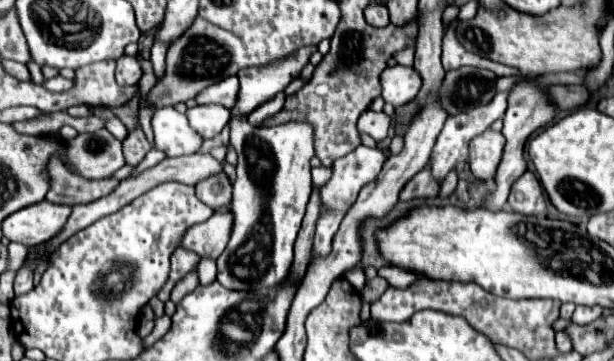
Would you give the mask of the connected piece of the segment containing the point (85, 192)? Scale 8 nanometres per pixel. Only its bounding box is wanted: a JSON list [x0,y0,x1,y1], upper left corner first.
[46,158,118,206]

